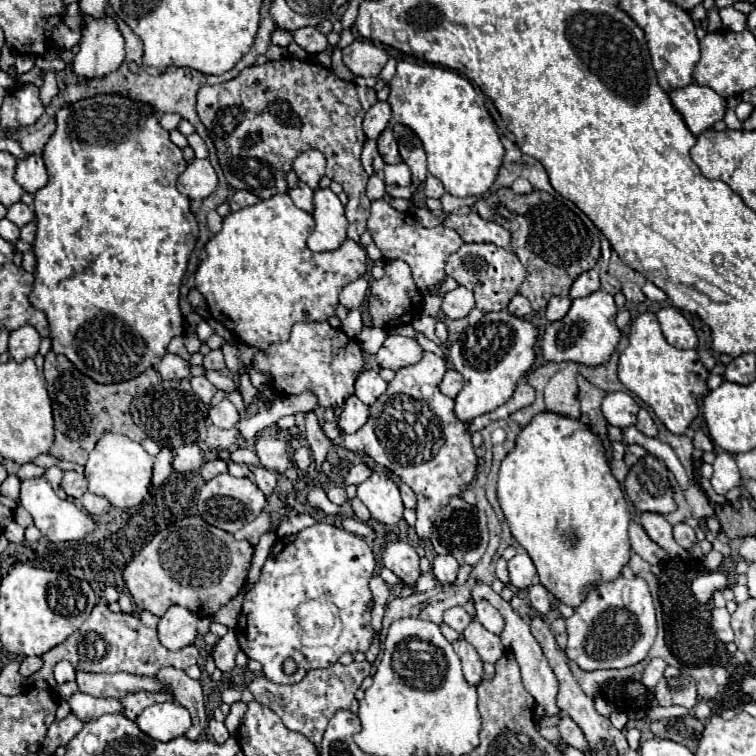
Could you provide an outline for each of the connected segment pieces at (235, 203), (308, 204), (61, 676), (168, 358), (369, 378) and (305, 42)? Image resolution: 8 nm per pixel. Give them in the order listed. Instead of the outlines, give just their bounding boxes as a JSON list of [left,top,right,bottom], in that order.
[[229,191,259,211],[287,181,313,213],[55,661,75,685],[157,353,191,379],[355,369,387,405],[293,27,329,55]]

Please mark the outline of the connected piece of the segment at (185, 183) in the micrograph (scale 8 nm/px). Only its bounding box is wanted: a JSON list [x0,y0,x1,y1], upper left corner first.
[177,159,217,199]

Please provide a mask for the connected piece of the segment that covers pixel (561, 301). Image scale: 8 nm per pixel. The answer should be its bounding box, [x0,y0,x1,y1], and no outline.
[545,297,571,321]

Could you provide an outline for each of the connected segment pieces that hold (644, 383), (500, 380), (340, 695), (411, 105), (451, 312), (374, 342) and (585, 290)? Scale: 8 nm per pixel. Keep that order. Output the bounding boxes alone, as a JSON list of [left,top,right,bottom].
[[619,311,709,435],[449,311,537,421],[249,661,371,745],[387,61,505,197],[441,287,475,319],[357,325,387,353],[571,269,601,299]]

